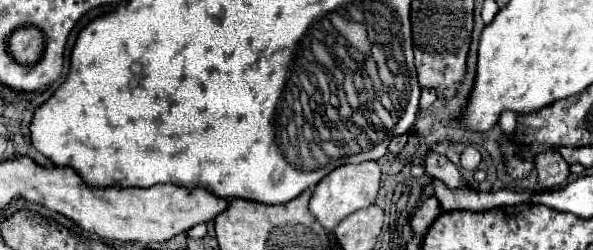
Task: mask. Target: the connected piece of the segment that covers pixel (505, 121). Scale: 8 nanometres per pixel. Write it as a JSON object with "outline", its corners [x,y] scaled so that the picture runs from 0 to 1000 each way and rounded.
{"outline":[[[853,440],[853,448],[847,448],[847,464],[840,472],[840,496],[843,496],[847,528],[853,528],[853,536],[863,536],[863,528],[867,528],[867,512],[870,512],[870,456],[867,456],[863,440]]]}

